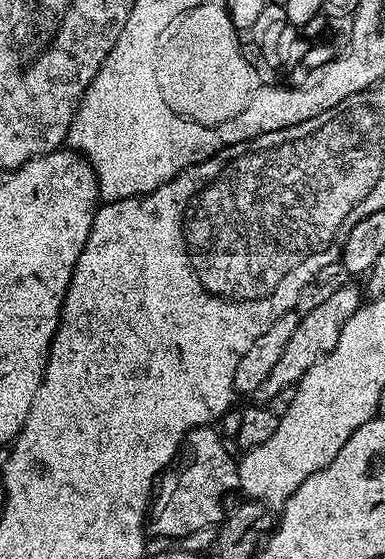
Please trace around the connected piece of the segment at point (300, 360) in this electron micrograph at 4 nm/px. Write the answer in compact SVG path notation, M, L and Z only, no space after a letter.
M350 284L339 288L339 292L327 300L327 304L319 304L313 311L300 315L297 319L297 327L295 332L291 332L291 340L287 340L287 344L283 348L283 356L279 356L275 368L271 368L270 375L267 380L263 380L259 391L262 399L268 400L279 396L279 392L283 392L283 388L294 388L301 378L307 372L311 372L311 368L315 368L315 364L319 364L319 360L323 360L323 356L327 356L327 352L331 352L331 348L338 343L339 334L343 327L355 312L363 304L363 290L360 285Z

